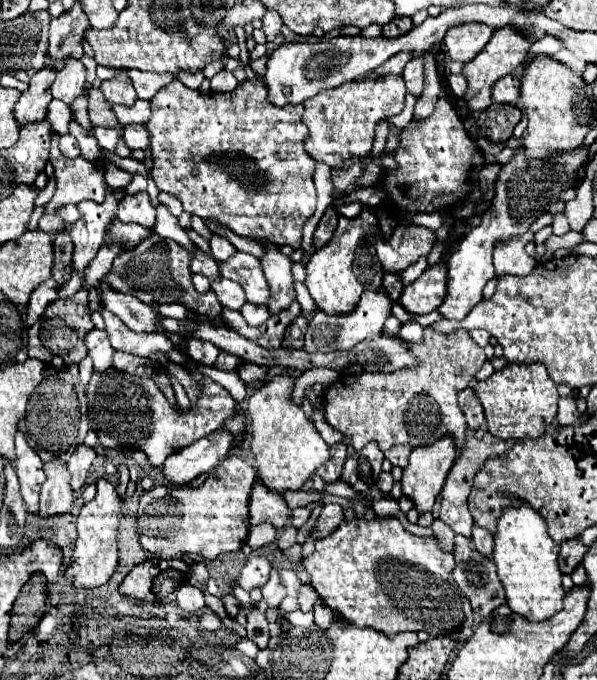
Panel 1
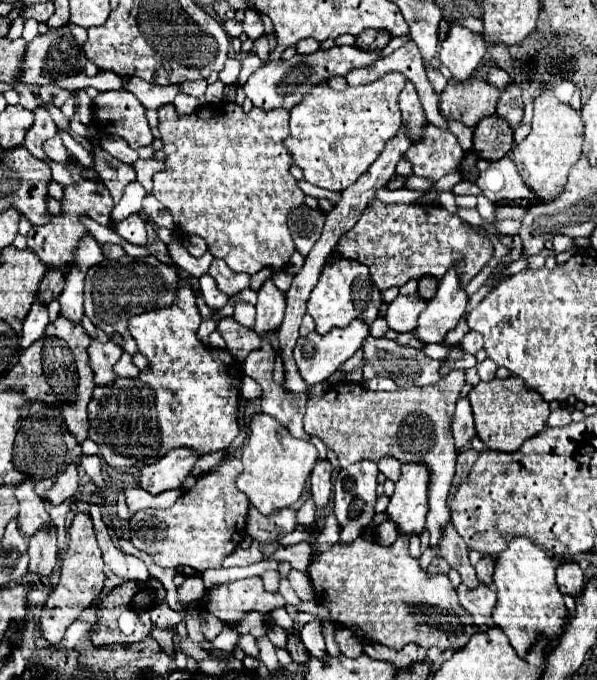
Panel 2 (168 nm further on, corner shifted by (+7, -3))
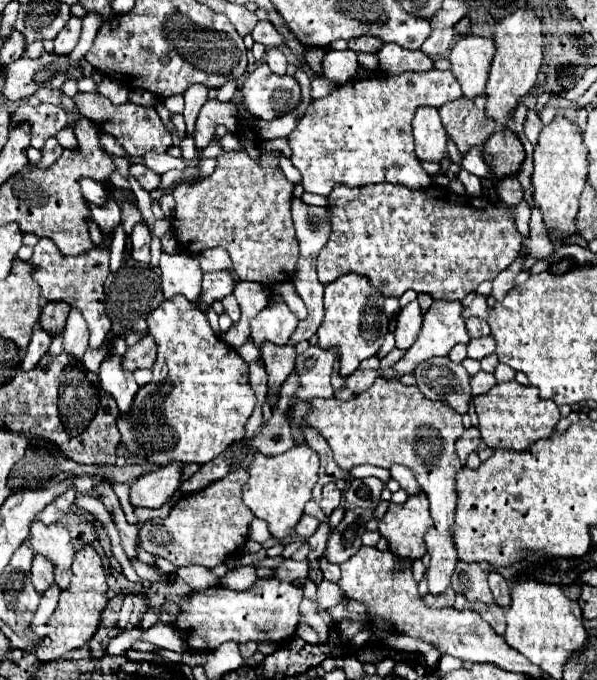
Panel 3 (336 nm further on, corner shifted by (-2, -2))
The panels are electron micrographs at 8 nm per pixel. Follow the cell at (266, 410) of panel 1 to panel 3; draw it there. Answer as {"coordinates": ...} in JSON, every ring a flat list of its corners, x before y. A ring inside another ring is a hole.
{"coordinates":[[305,444,291,448,279,456,261,456,259,452,249,466,249,480,243,486,245,506,261,520,267,522,273,538,283,540,293,534,297,520,303,516,305,504,311,500,311,490,317,482,319,456]]}

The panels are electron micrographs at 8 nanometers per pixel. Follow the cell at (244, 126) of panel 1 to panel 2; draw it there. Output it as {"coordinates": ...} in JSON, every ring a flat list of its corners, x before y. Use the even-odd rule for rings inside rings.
{"coordinates":[[222,101,218,105,204,105,200,107,198,111,190,113,190,115,178,115,174,103,166,103,158,109,158,131,160,131,160,139,164,143,162,151,166,153,166,159,164,159,164,169,158,171,154,175,154,197,172,213,174,217,174,223,178,225,178,229,182,229,184,233,196,233,200,235,206,243,208,243,208,249,212,251,212,255,216,259,224,259,228,263,228,267,232,271,244,271,244,273,258,273,262,267,272,267,274,271,280,271,288,261,290,261,290,255,294,253,294,241,292,241,292,235,288,233,288,215,294,207,300,207,304,201,306,201,306,195,304,191,298,187,298,181,290,175,290,165,292,165,292,157,284,145,284,139,288,137,288,111,286,109,272,109,272,111,264,111,264,109,256,109,252,107,252,111,244,111,242,107,238,107,236,103,230,103,230,101]]}

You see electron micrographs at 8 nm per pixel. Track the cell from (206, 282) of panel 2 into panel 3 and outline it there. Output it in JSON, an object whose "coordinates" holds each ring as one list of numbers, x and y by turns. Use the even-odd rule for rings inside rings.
{"coordinates":[[227,296,227,298,223,298,223,306,225,306,225,312,229,314,229,318,231,318,233,322,237,322,239,316,241,316,241,312,239,312,239,304,237,304,235,296]]}

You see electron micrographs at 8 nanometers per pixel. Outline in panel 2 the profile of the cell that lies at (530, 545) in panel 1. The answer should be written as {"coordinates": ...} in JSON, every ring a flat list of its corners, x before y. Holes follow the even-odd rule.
{"coordinates":[[514,537,514,541,508,541,508,547,498,553,496,557,496,571,492,577,492,583,496,587,496,595,498,595,498,603,494,609,494,625,498,625,506,637,510,639,512,647,516,649,516,653,520,657,526,655,526,651,530,649,530,645,534,643,534,637,538,633,548,635,550,639,554,635,560,635,564,631,564,617,566,617,566,605,562,599,562,593,556,585,556,561,540,547,534,545,532,539,528,537]]}

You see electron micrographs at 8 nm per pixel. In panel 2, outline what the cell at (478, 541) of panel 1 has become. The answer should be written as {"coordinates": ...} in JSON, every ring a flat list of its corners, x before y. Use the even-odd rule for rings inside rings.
{"coordinates":[[482,555,482,559,476,563,476,575,478,575,478,581,482,581,486,585,492,583,492,575,494,575,492,555]]}

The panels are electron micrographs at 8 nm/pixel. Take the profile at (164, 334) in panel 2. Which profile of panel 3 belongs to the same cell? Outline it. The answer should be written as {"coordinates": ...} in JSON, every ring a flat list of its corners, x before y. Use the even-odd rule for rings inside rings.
{"coordinates":[[185,296,165,300,147,316,147,324,149,334,157,342,153,382,137,392,131,412,119,418,117,426,121,432,121,442,129,454,141,456,161,466,173,460,183,464,211,462,233,442,245,438,245,424,255,408,255,392,247,382,247,364,241,360,237,350,227,346,213,332,207,316]]}

